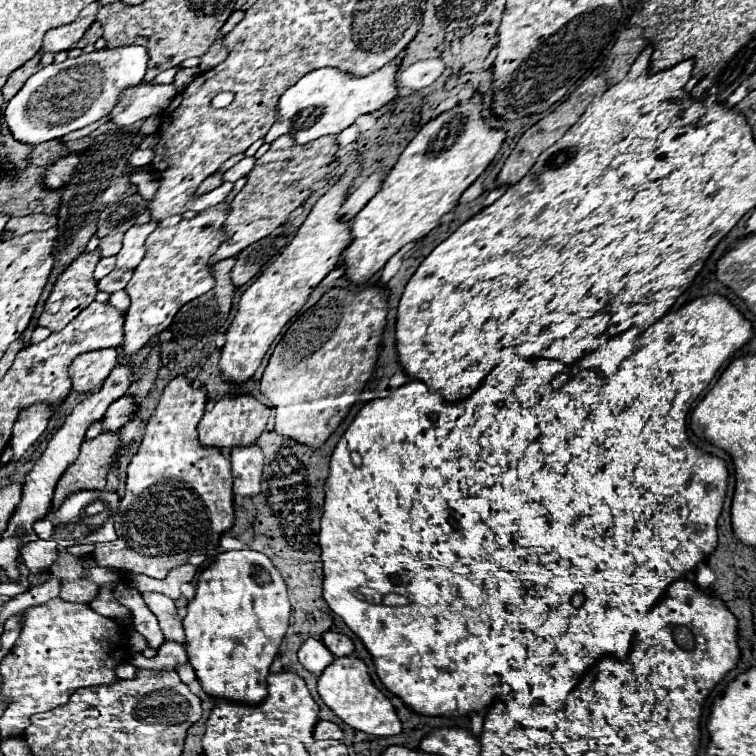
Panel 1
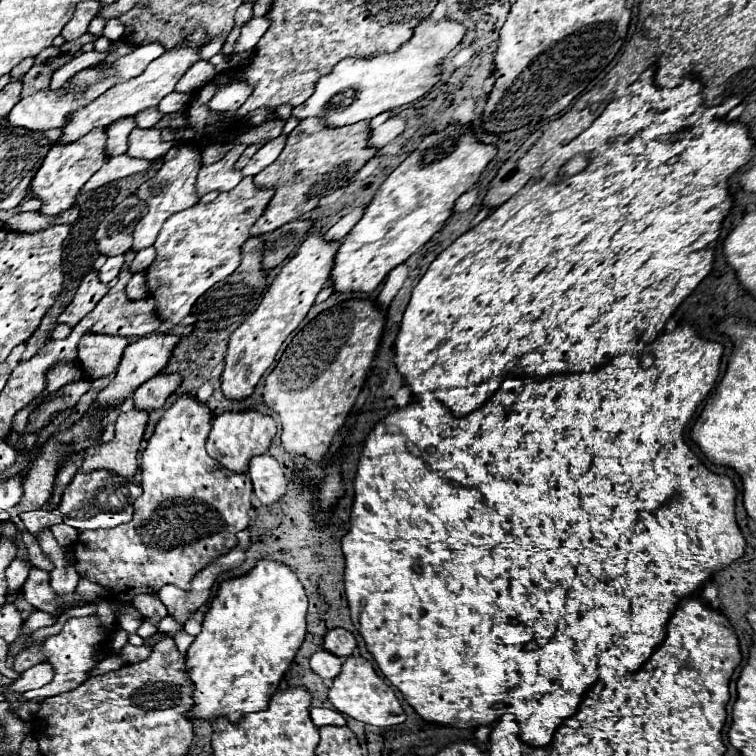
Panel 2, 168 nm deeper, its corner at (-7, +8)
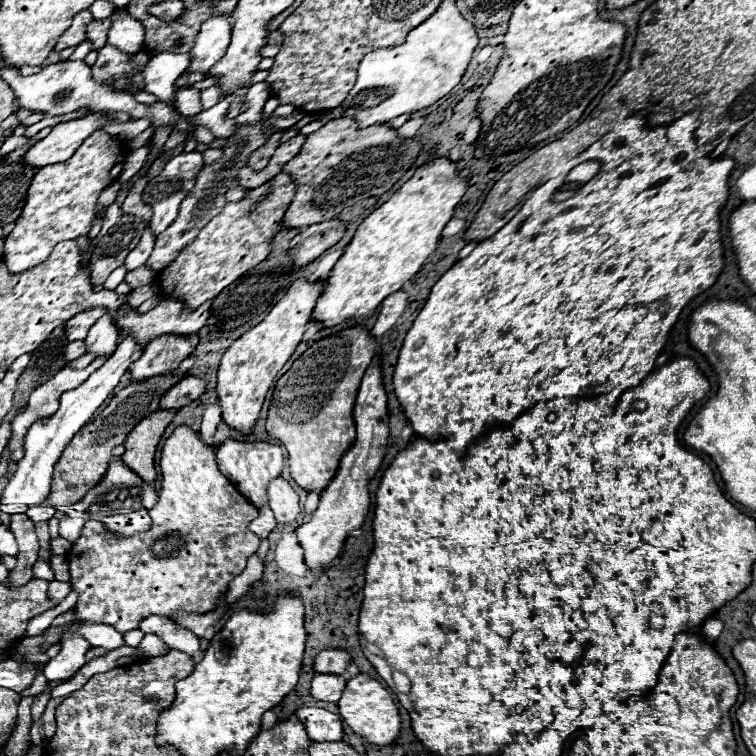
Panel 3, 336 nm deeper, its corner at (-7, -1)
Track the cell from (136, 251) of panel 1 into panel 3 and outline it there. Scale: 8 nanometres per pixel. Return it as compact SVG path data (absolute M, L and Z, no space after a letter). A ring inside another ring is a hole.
M198 151L180 153L180 155L176 155L174 159L168 161L168 165L164 167L164 171L158 177L148 181L148 187L144 189L144 203L150 205L152 211L154 211L154 217L150 221L150 229L154 231L154 235L160 235L178 217L178 207L180 207L182 199L188 195L188 191L194 187L196 175L202 169L202 165L204 165L202 153L198 153Z

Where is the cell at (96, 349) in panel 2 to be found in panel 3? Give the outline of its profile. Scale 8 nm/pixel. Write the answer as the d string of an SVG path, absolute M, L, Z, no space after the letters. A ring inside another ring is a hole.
M106 313L88 331L88 337L84 343L88 347L88 353L110 355L116 351L116 341L118 341L118 327L112 323L112 315Z

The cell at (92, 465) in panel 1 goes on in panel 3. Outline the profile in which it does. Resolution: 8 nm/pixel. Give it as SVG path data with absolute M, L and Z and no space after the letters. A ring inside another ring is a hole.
M158 409L150 417L142 419L126 437L126 443L124 443L126 453L122 461L134 473L138 473L146 483L154 483L156 479L156 463L154 463L156 447L160 443L162 433L172 423L174 415L176 415L174 411Z

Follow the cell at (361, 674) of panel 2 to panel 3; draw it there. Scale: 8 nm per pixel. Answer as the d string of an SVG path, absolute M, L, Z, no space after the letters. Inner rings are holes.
M356 675L346 683L346 689L338 701L338 711L340 717L344 719L344 723L360 737L364 737L368 743L374 745L390 745L398 733L400 733L400 715L398 715L398 707L392 701L392 695L386 687L380 685L380 681L376 681L370 675Z

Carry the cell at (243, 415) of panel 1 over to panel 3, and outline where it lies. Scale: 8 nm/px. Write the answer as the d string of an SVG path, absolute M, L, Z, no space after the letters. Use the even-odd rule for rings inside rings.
M228 439L216 449L216 461L220 471L228 477L228 481L256 507L268 505L268 483L282 473L284 467L284 451L278 445L270 443L242 443Z

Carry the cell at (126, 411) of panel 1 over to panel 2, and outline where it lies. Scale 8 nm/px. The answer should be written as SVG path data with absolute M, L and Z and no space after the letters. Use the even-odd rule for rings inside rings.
M156 374L148 382L140 384L132 394L134 408L138 410L156 410L164 406L166 398L180 386L180 376L176 374Z

